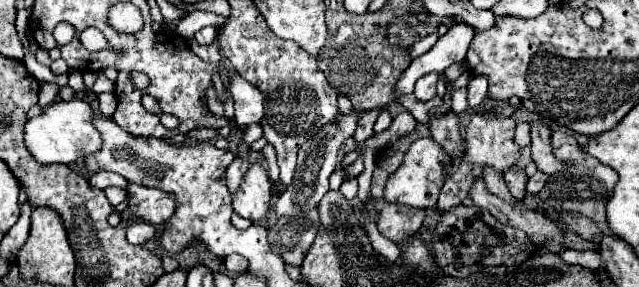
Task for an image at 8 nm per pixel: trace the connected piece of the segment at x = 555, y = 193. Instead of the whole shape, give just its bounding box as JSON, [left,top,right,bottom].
[540,131,618,235]

